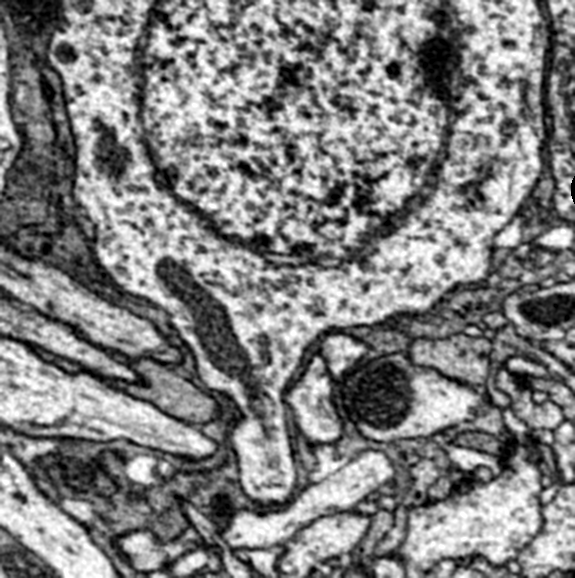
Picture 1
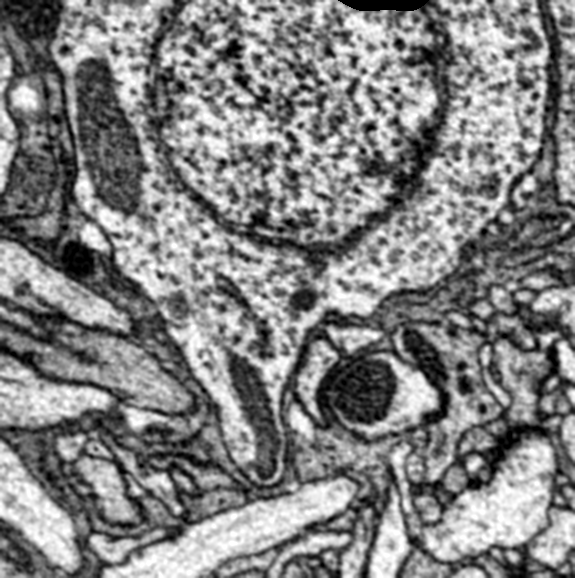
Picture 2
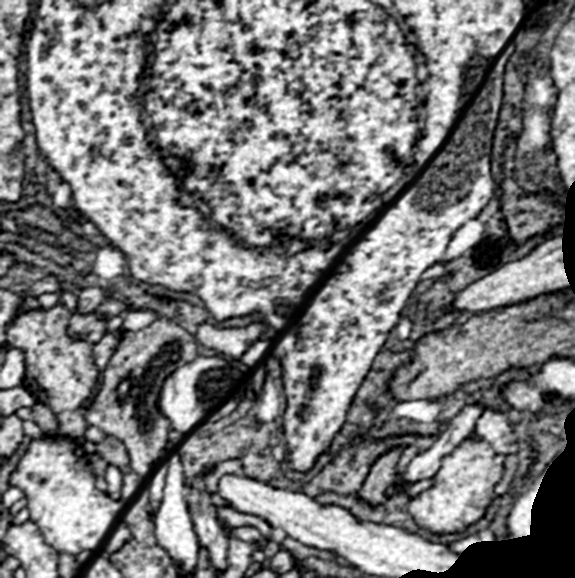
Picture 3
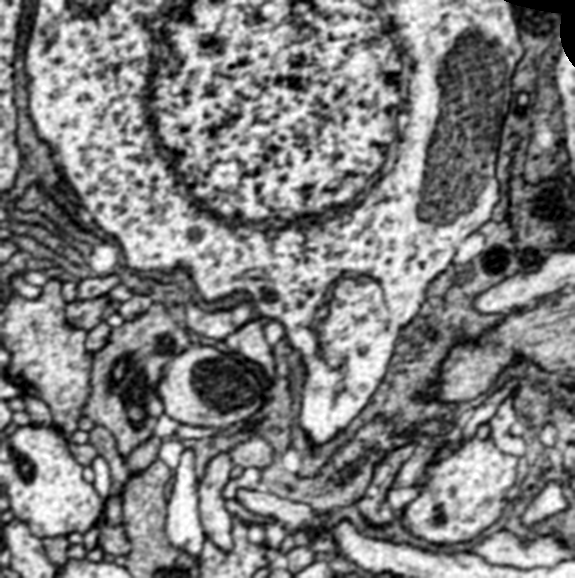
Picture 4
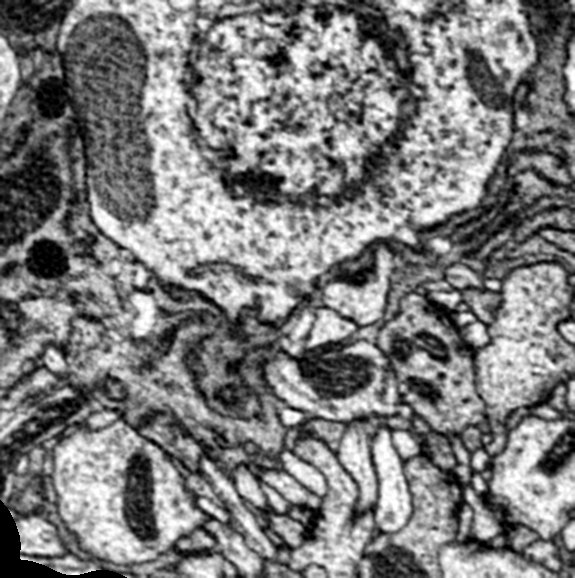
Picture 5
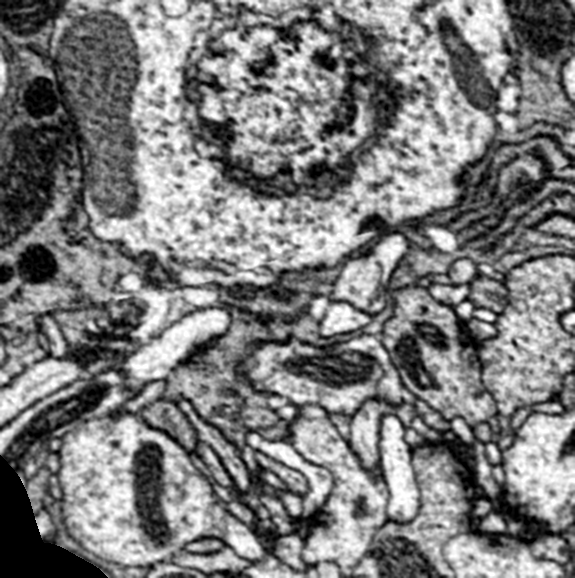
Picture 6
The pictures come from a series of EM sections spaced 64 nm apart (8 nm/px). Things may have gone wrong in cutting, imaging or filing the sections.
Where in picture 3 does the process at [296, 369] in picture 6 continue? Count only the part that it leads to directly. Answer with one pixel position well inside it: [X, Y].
[209, 400]

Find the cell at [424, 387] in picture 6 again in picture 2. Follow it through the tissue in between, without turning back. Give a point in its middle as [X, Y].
[449, 356]

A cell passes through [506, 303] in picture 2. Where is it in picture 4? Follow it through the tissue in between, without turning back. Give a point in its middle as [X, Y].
[89, 288]

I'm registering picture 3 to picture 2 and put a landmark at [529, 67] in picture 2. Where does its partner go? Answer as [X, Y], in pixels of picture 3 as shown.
[48, 70]

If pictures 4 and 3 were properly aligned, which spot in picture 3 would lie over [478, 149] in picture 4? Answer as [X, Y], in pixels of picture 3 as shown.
[470, 142]

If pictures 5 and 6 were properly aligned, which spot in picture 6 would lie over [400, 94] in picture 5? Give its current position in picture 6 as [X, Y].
[390, 97]

